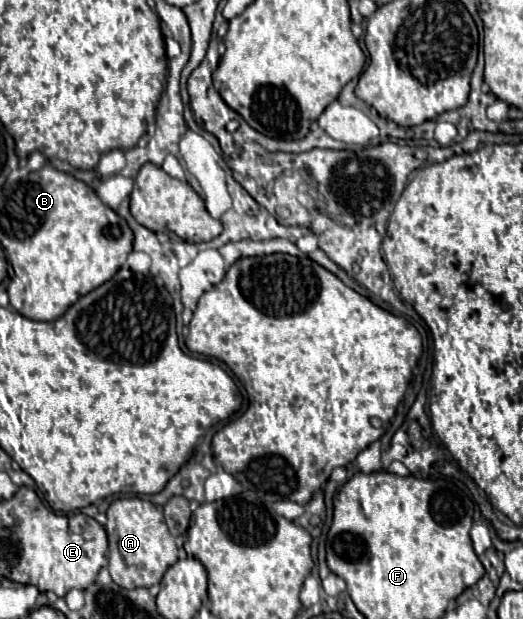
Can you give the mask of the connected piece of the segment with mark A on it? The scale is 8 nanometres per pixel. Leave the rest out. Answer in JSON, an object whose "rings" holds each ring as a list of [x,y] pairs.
{"rings":[[[124,497],[112,501],[106,515],[108,571],[114,583],[124,589],[158,585],[166,569],[178,559],[178,547],[164,523],[162,509],[140,497]]]}

